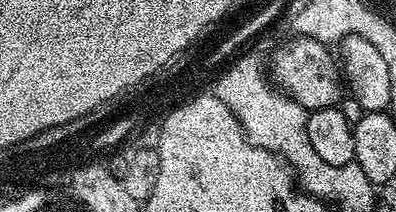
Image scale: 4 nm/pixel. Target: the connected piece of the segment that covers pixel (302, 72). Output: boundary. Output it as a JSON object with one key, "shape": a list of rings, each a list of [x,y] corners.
{"shape":[[[293,36],[290,42],[285,42],[273,54],[273,59],[268,59],[267,70],[271,75],[271,81],[274,86],[283,94],[288,94],[293,98],[304,110],[318,110],[319,108],[327,108],[328,106],[337,106],[343,97],[343,77],[342,71],[339,69],[338,59],[335,57],[334,51],[328,45],[315,40],[314,38],[306,38],[304,36]]]}

